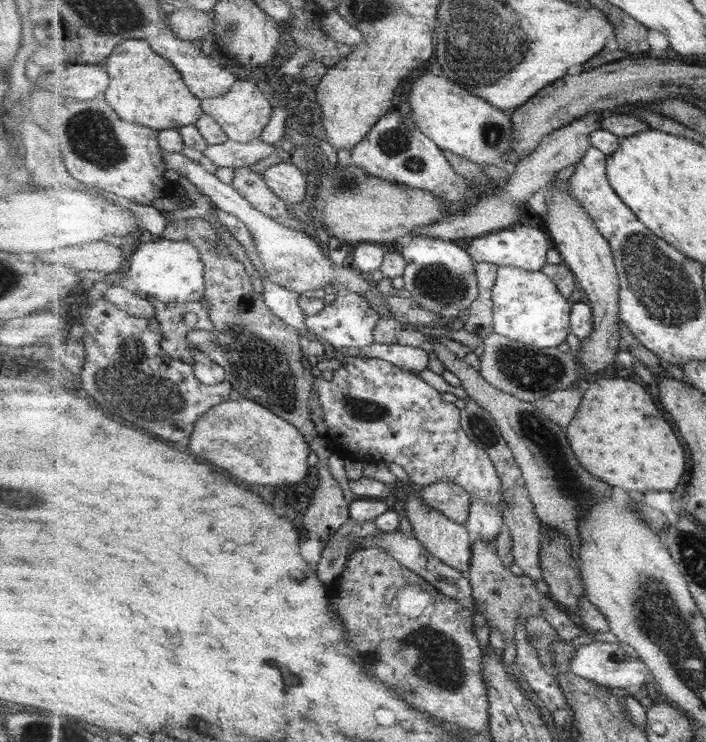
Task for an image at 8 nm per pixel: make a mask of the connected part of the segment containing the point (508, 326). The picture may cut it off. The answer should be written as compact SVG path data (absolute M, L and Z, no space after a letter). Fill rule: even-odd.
M503 266L498 268L498 278L493 286L492 297L494 302L494 332L502 334L511 340L524 342L527 346L537 348L557 348L567 340L572 333L571 316L572 301L565 298L556 283L539 270L525 270L516 266Z

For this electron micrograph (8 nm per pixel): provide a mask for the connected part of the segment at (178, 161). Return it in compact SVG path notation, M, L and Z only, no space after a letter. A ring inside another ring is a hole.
M165 149L162 150L162 154L164 154L164 161L167 162L169 170L179 172L181 177L188 179L211 198L216 207L237 217L244 223L252 234L254 246L259 252L259 260L265 264L267 276L273 280L273 283L301 296L308 290L310 292L323 290L325 286L331 289L331 284L335 282L341 284L347 290L355 292L355 294L377 296L385 304L388 304L386 296L376 290L376 286L370 281L369 276L363 274L351 264L343 263L340 267L335 267L333 260L329 260L327 252L323 252L322 246L317 244L316 240L308 234L289 229L277 223L275 219L271 219L271 216L257 211L231 183L221 182L214 172L205 170L197 161L185 157L185 154L181 154L181 152L172 153Z

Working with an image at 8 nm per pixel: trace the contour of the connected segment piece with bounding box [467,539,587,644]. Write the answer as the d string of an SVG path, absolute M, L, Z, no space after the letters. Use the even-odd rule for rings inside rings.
M476 539L472 546L472 564L467 577L474 588L474 597L481 614L496 626L505 642L516 644L516 622L519 617L543 617L558 630L559 636L565 641L573 640L587 630L549 594L539 592L535 579L525 574L512 574L493 542Z

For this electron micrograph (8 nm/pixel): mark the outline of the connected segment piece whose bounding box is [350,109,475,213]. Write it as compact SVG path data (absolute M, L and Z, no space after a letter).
M394 109L381 117L365 140L354 146L350 158L351 165L365 169L373 176L434 192L454 212L465 212L470 206L467 202L475 188L470 188L469 179L453 168L443 149L419 130L409 112L400 115Z

